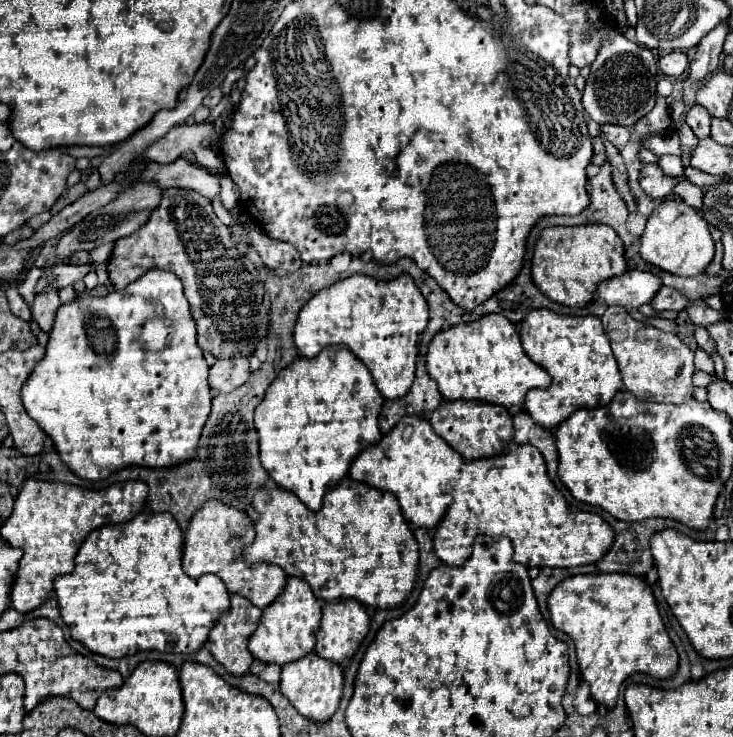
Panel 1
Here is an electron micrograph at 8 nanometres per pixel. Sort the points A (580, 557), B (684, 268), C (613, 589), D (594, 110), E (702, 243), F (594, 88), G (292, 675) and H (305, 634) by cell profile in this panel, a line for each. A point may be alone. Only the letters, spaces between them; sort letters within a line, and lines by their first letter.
A
B E
C
D F
G
H

